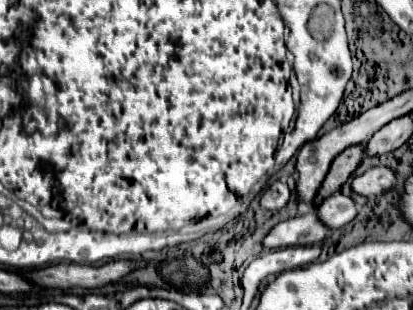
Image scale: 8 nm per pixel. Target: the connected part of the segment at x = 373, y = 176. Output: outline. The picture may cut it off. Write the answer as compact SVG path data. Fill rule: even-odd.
M375 166L375 168L369 168L363 176L355 176L351 186L357 194L371 198L371 196L379 196L385 190L389 190L393 182L395 182L395 172L391 168Z

